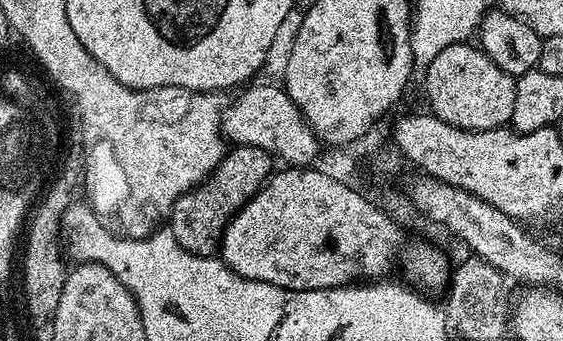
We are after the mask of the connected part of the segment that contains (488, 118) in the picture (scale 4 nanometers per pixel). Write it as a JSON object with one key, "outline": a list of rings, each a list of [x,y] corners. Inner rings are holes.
{"outline":[[[456,42],[453,46],[442,48],[438,56],[423,71],[424,90],[432,101],[431,113],[442,119],[446,124],[457,126],[463,130],[495,130],[509,125],[514,110],[514,92],[516,91],[516,78],[511,74],[502,72],[490,56],[480,49],[479,45],[468,42]]]}

